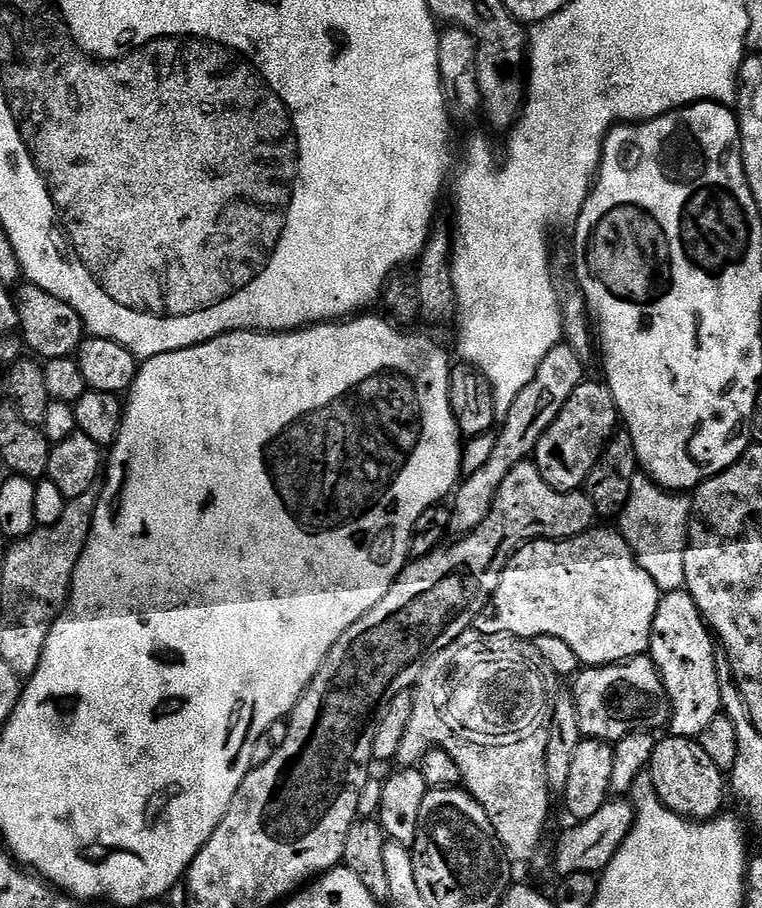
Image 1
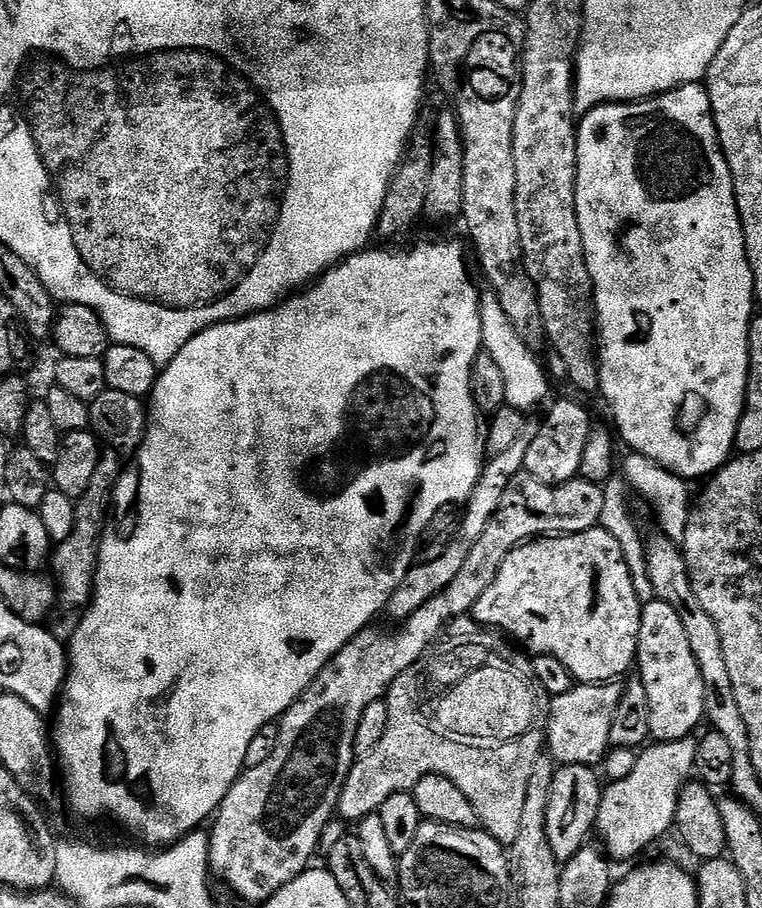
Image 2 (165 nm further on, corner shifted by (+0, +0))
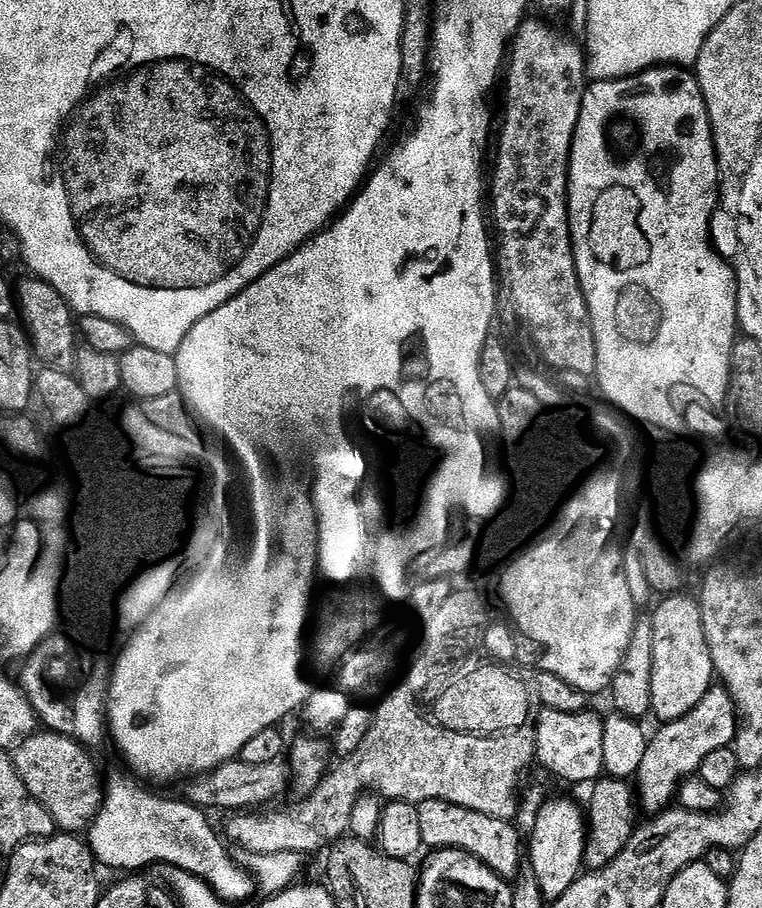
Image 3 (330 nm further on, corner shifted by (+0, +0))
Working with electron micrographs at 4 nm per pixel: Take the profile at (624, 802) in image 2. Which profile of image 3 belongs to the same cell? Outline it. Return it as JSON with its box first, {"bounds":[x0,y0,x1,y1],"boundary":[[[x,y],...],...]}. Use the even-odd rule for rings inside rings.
{"bounds":[634,686,736,814],"boundary":[[[712,686],[702,694],[702,698],[696,706],[677,720],[669,720],[659,725],[656,737],[651,737],[646,746],[646,752],[642,754],[642,764],[634,773],[634,792],[638,797],[638,804],[648,814],[664,811],[677,799],[681,780],[699,773],[702,758],[714,750],[722,750],[729,747],[736,738],[736,707],[733,706],[730,694],[722,686]]]}

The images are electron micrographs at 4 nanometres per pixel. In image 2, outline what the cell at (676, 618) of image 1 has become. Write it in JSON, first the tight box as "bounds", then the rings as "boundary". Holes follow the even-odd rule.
{"bounds":[635,600,706,744],"boundary":[[[649,600],[649,604],[647,601],[640,609],[635,667],[640,668],[638,682],[646,690],[650,702],[650,737],[662,744],[687,740],[693,735],[692,731],[706,720],[706,686],[702,682],[702,670],[698,670],[678,610],[661,600]]]}

